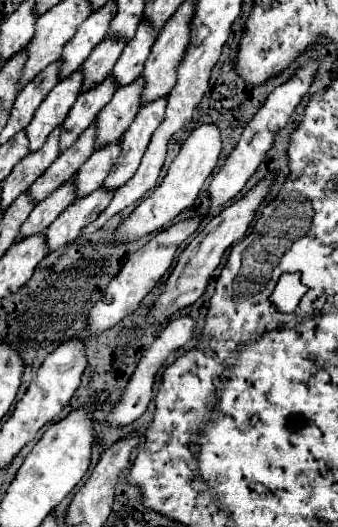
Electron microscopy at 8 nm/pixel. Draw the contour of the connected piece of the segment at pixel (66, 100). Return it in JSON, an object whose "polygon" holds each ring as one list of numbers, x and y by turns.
{"polygon":[[72,73,68,79,60,81,48,93,44,103,36,109,36,115,30,121,30,125,24,129,28,143,30,143,28,151,38,151,46,143,48,135,64,123,64,119,68,117,68,111,74,105,78,95,80,95,80,75,76,75,76,73]]}

